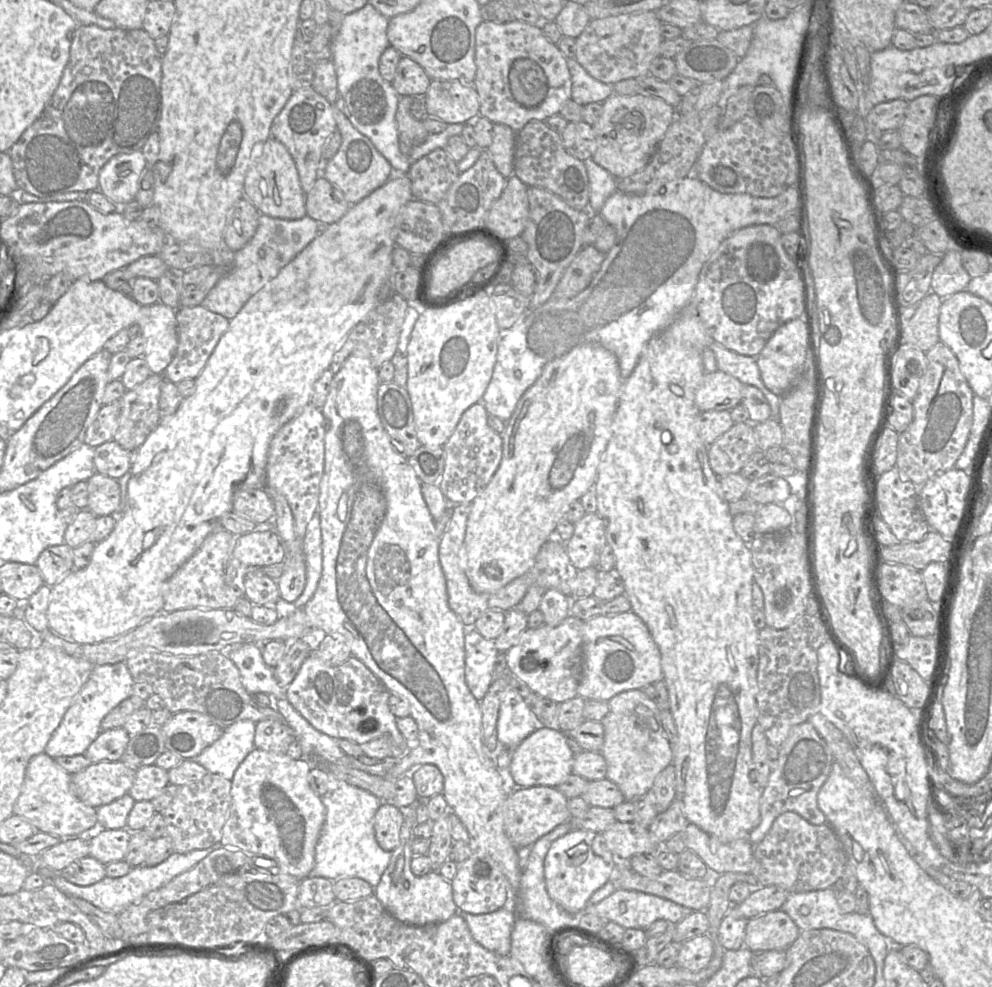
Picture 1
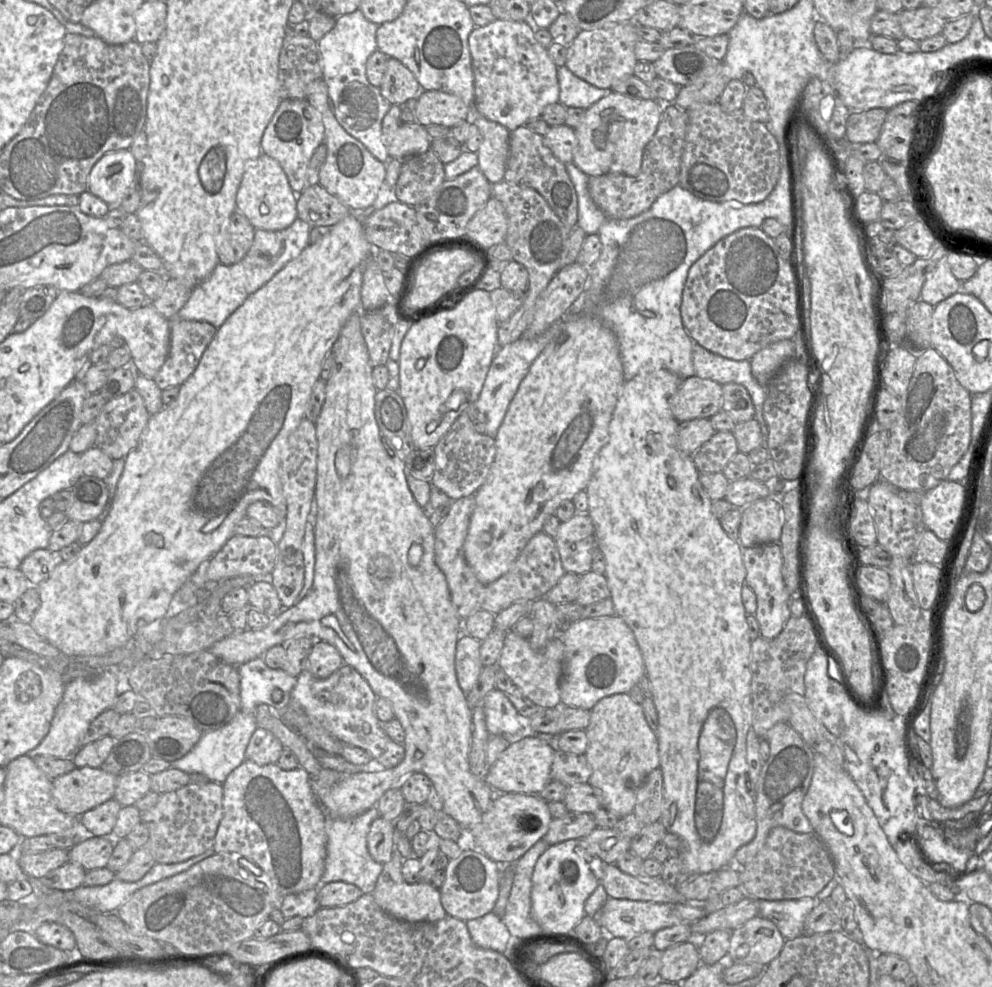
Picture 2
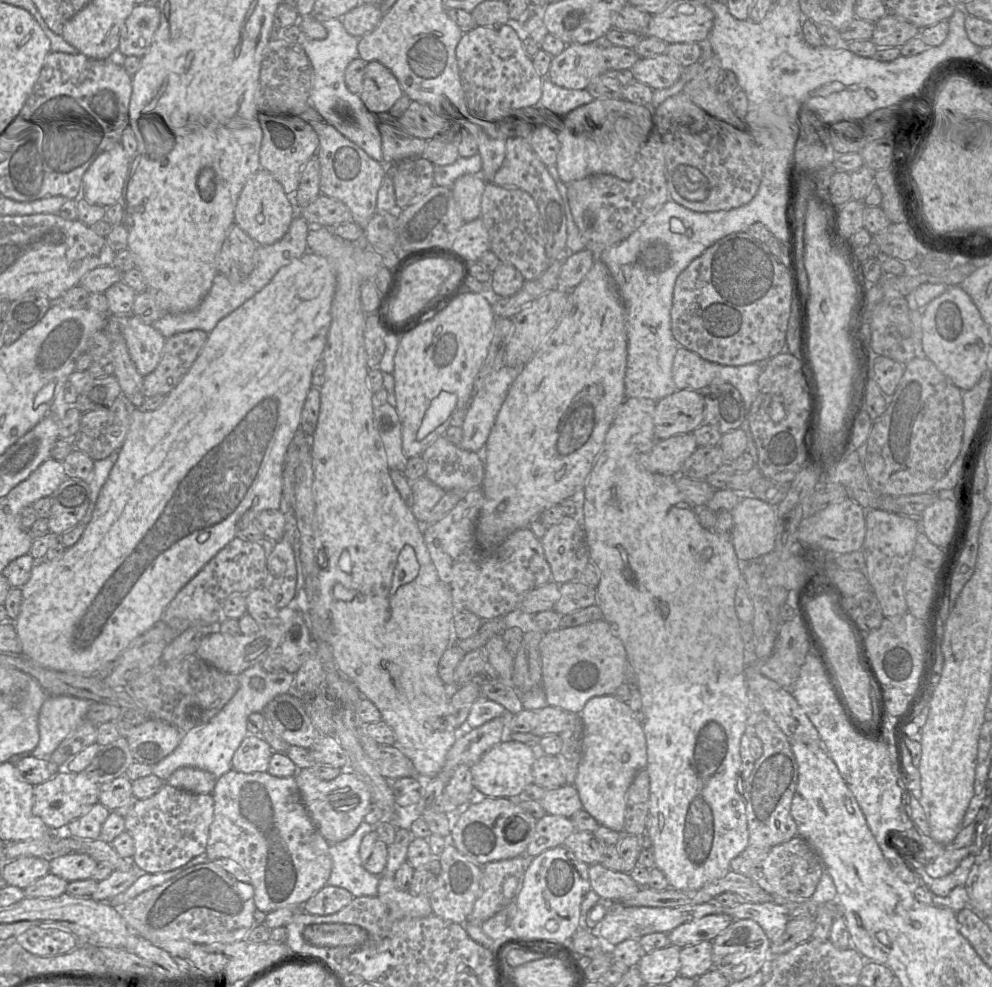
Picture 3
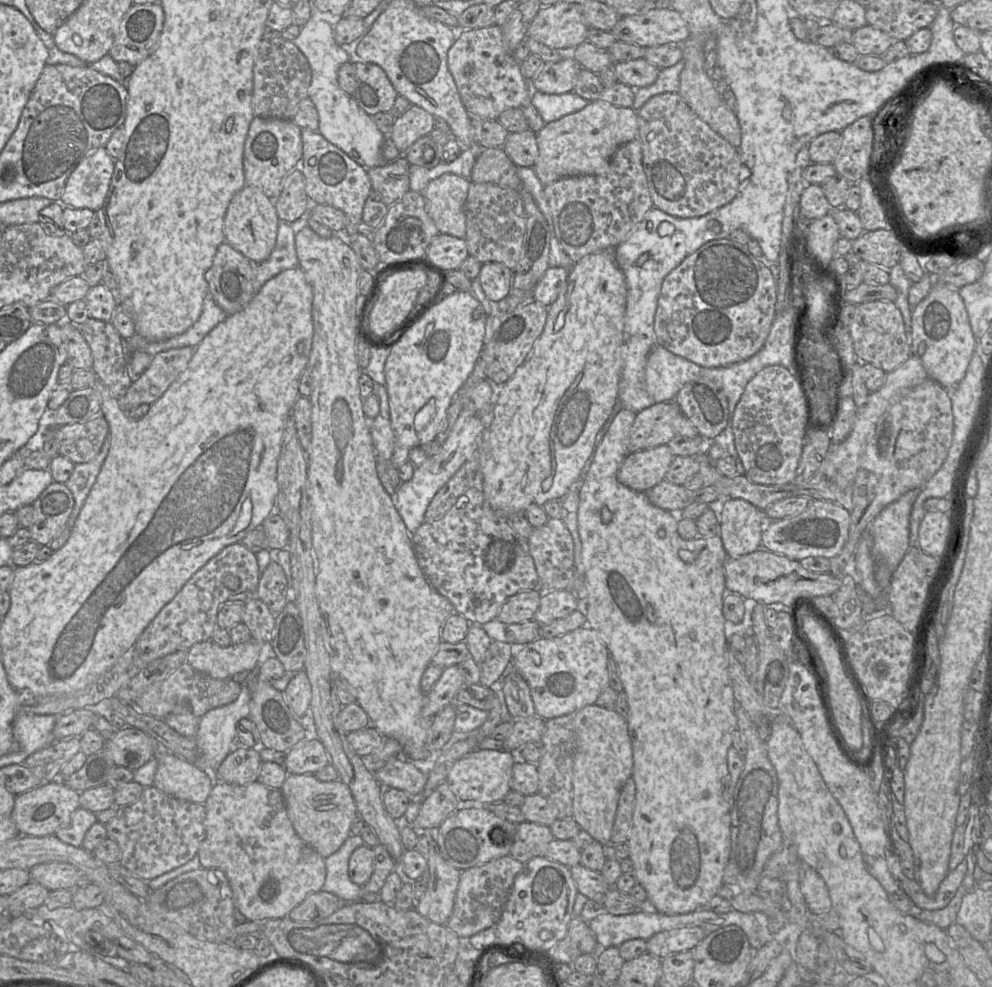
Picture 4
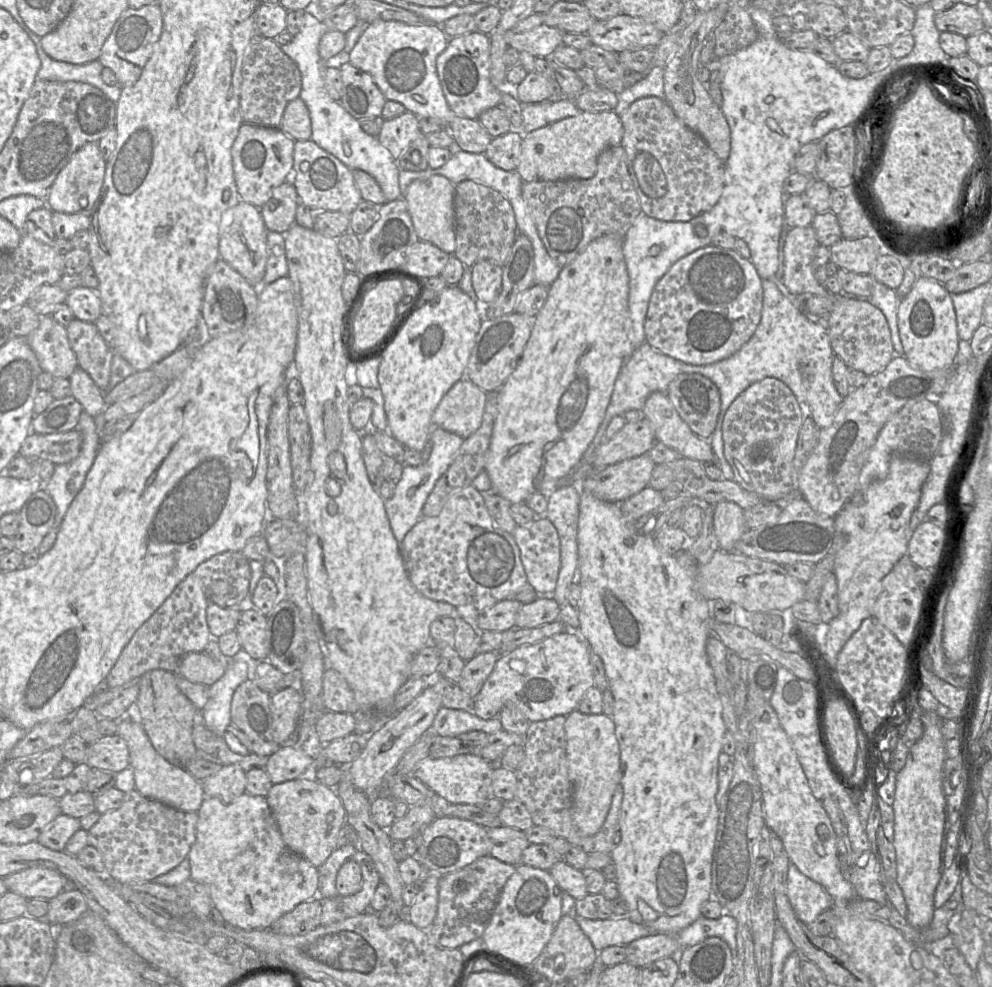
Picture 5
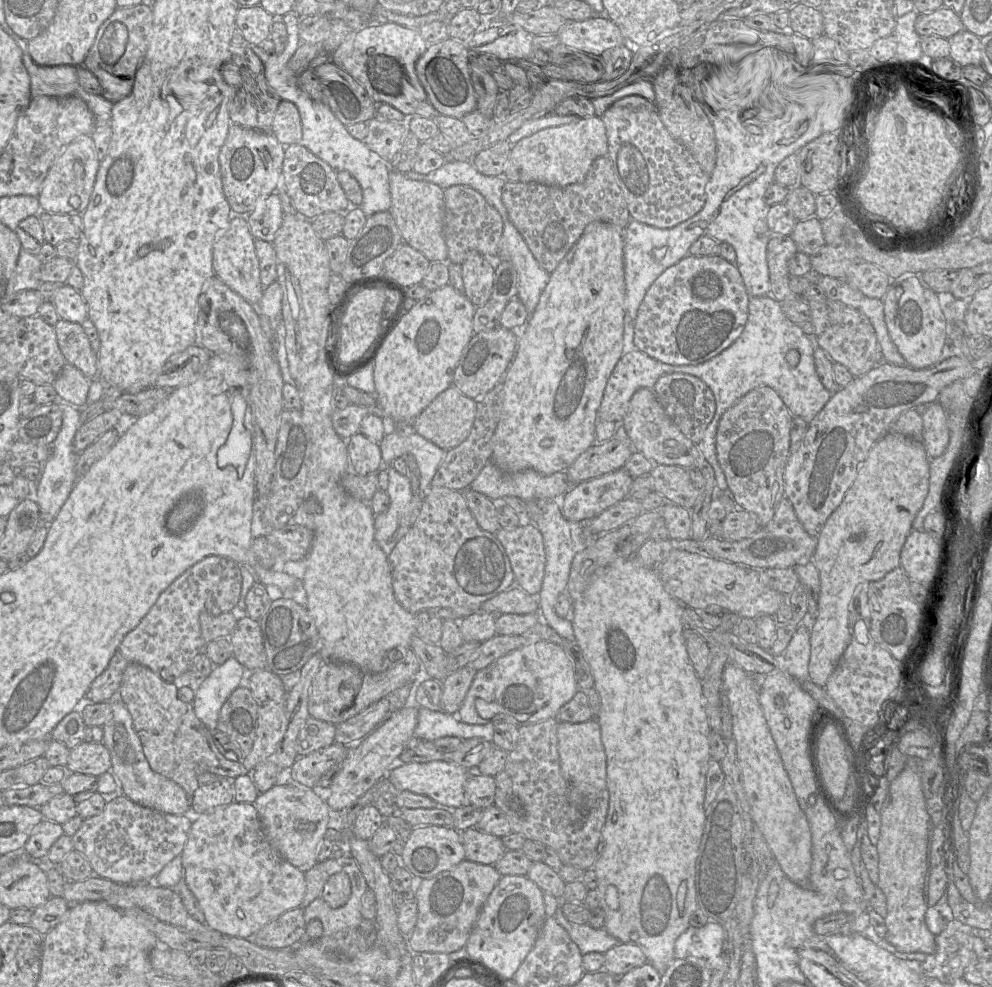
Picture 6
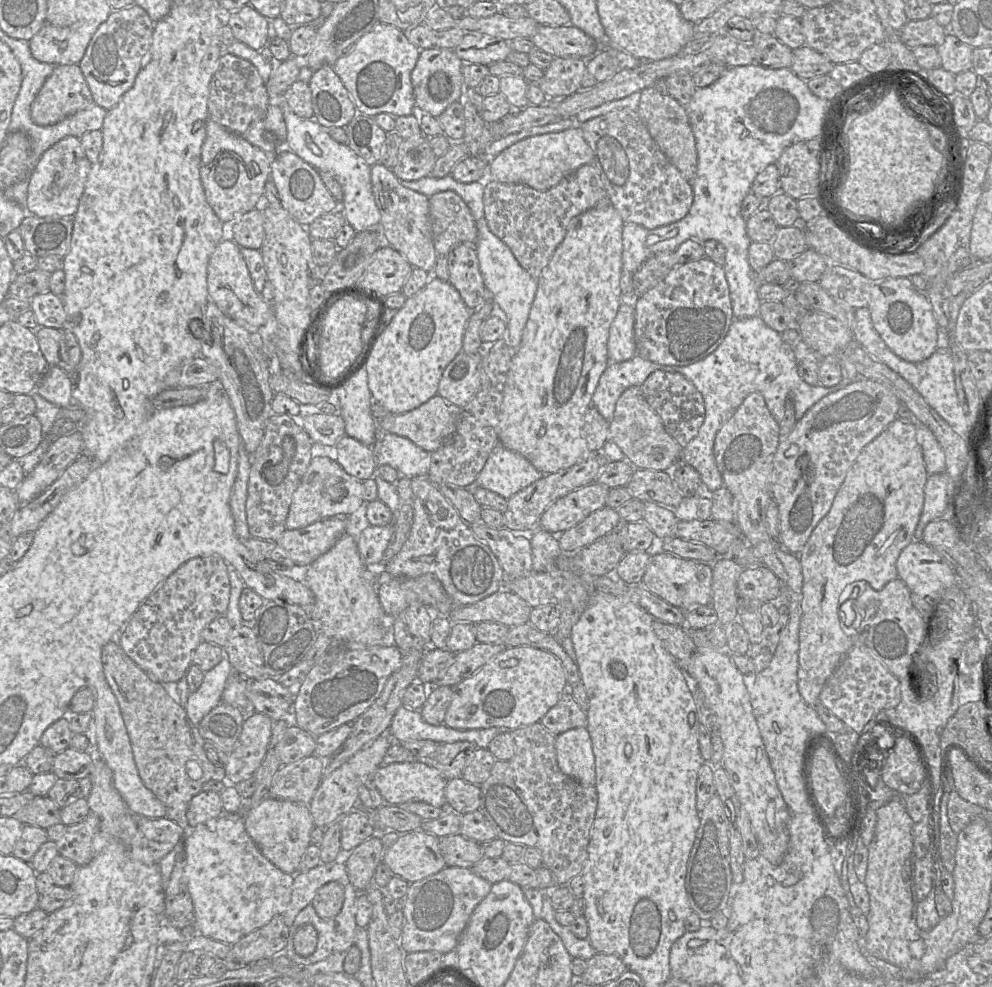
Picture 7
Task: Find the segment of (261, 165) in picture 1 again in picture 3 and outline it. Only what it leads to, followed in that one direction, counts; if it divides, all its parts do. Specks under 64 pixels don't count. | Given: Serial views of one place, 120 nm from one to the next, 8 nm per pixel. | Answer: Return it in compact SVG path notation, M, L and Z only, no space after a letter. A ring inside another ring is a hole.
M257 170L244 184L234 209L234 223L259 245L272 245L288 231L296 216L294 195L284 192L282 185L266 170Z

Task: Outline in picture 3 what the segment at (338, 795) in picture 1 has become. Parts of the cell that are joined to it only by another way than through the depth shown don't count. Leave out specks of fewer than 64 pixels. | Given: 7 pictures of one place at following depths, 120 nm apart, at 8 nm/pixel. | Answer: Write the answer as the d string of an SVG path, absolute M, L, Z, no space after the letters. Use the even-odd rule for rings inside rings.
M362 821L349 838L329 845L332 869L326 885L344 888L355 898L377 896L379 876L364 869L359 855L363 837L373 828Z

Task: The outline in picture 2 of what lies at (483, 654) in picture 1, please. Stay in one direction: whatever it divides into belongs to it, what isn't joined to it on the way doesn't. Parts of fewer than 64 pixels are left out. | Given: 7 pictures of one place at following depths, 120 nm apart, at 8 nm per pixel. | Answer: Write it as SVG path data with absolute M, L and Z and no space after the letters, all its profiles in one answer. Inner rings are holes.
M461 633L455 651L455 671L459 687L466 694L475 685L483 669L480 659L480 645L483 640Z

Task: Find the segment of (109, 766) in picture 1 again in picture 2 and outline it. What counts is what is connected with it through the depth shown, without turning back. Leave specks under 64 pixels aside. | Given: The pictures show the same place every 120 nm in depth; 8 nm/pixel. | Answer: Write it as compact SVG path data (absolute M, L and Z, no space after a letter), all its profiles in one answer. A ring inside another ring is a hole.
M81 767L52 780L56 807L71 816L85 812L113 799L117 776L101 768Z

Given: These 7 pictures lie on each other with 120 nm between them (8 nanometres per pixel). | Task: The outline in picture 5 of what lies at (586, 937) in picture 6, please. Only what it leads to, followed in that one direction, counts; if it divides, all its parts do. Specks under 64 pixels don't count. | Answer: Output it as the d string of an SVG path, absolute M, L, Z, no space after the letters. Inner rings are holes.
M578 915L574 918L597 952L609 946L626 946L652 934L648 927L629 919L592 920Z

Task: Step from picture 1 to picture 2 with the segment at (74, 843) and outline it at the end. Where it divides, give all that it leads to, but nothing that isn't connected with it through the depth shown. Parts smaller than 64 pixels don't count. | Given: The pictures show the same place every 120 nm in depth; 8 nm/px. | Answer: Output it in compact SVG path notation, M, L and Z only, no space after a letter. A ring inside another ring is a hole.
M51 849L36 854L22 855L18 864L26 875L40 879L68 861L69 850Z

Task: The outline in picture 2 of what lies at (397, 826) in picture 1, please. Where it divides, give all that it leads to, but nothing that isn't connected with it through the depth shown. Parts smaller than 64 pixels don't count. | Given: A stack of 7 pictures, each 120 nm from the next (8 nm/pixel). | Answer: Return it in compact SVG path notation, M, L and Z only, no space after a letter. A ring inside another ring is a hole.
M378 817L371 824L367 847L371 857L381 864L385 864L393 857L393 835L395 825L383 817Z

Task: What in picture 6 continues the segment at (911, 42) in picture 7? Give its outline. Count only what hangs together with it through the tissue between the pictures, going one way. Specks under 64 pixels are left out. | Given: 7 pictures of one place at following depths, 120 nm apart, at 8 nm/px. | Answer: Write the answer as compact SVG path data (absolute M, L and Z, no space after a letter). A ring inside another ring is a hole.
M942 7L931 13L919 14L915 30L924 38L952 38L964 31L965 26L960 15Z

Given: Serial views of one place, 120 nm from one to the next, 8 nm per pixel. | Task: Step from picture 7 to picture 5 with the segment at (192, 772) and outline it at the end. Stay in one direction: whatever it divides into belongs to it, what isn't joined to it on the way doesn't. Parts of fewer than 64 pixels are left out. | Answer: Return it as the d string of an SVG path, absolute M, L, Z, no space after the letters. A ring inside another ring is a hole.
M162 669L151 670L139 678L139 694L136 705L141 723L155 750L169 763L185 768L190 760L204 759L220 766L237 764L245 772L264 768L268 756L255 753L242 755L229 749L222 736L210 731L203 720L202 710L179 690L176 672Z

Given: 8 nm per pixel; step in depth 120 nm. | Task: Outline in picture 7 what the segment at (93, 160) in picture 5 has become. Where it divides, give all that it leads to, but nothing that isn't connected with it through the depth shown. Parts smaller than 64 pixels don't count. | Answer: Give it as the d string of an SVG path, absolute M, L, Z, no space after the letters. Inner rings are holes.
M67 136L52 145L40 156L28 179L27 213L38 217L73 216L92 165L78 137Z

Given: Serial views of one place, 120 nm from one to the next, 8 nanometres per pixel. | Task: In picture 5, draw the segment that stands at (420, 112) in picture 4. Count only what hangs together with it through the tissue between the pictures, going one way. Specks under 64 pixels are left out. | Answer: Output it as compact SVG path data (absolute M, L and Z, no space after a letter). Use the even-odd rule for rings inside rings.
M406 111L394 119L385 120L377 139L397 159L421 135L419 117Z

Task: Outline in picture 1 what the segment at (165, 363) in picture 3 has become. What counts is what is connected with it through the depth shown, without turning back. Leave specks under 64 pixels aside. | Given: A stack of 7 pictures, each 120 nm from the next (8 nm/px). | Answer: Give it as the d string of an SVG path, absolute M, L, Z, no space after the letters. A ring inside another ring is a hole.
M201 304L187 308L178 308L176 311L177 349L172 361L163 373L165 379L175 384L185 379L197 378L205 367L221 336L229 326L227 318L208 310Z

